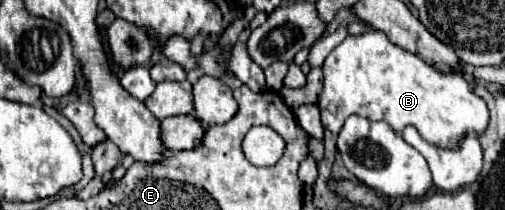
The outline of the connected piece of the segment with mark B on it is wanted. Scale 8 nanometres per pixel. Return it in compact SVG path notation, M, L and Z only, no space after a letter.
M374 29L362 35L348 35L326 57L322 71L324 71L324 89L322 89L318 107L322 113L324 129L332 131L334 135L342 129L344 121L352 113L360 117L368 117L370 121L386 121L396 133L402 133L406 125L414 125L428 143L434 143L440 147L454 147L460 141L462 133L468 133L468 131L482 133L488 125L486 103L474 95L474 91L470 89L470 83L460 73L452 73L452 75L436 73L436 69L432 69L420 57L392 45L384 33Z

